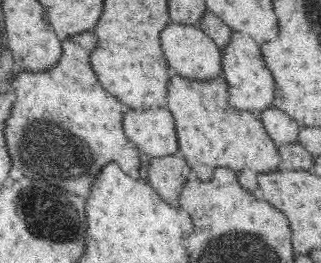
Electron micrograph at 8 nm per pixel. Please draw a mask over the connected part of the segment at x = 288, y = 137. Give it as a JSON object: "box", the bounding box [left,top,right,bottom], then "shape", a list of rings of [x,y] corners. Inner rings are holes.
{"box":[259,106,302,145],"shape":[[[275,106],[263,110],[259,117],[265,130],[277,145],[289,145],[299,142],[299,132],[302,127],[290,115]]]}

